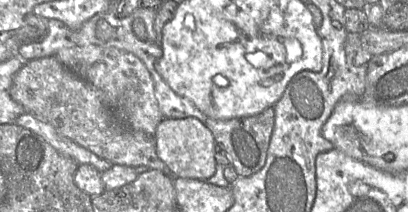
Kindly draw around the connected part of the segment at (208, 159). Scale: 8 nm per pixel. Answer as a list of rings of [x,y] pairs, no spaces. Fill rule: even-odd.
[[[195,117],[163,118],[155,131],[155,147],[175,178],[207,181],[216,172],[216,141],[209,128]]]

